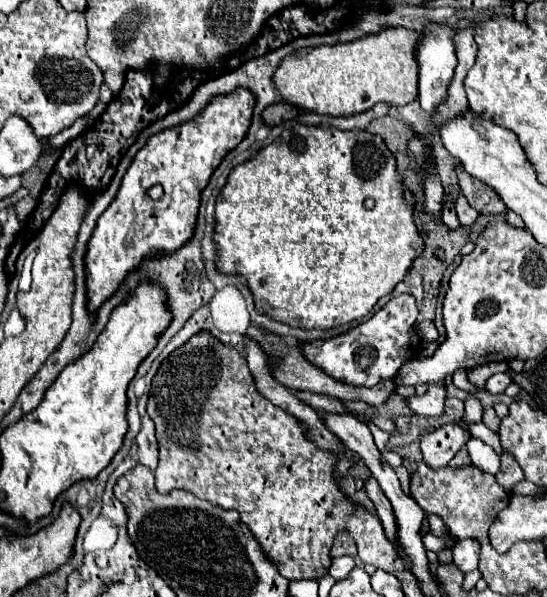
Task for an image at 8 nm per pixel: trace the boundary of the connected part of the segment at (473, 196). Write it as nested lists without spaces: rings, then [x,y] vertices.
[[[456,167],[456,177],[458,177],[458,185],[460,185],[462,193],[466,195],[468,203],[470,203],[478,213],[482,213],[482,215],[486,215],[486,213],[498,215],[498,213],[506,213],[506,211],[508,211],[508,209],[504,207],[502,199],[498,197],[498,193],[496,193],[492,187],[476,181],[476,179],[470,177],[462,167]]]

